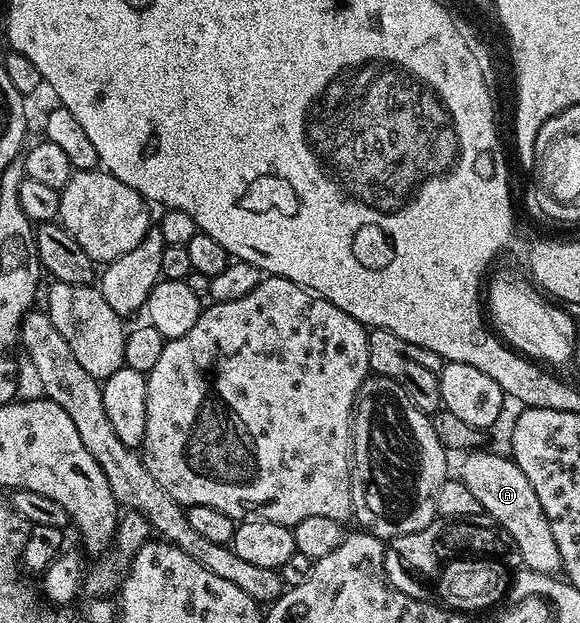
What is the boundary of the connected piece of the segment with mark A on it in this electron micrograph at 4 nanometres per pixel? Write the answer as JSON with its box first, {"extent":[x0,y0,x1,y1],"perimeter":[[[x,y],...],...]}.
{"extent":[460,451,562,574],"perimeter":[[[486,451],[465,453],[463,460],[466,461],[460,472],[464,486],[468,486],[480,501],[483,513],[509,534],[511,545],[522,555],[521,563],[525,567],[551,574],[561,573],[562,559],[560,550],[556,548],[556,537],[552,534],[552,526],[548,526],[540,498],[536,498],[536,490],[532,490],[528,478],[524,478],[524,470],[520,470],[509,455]]]}

